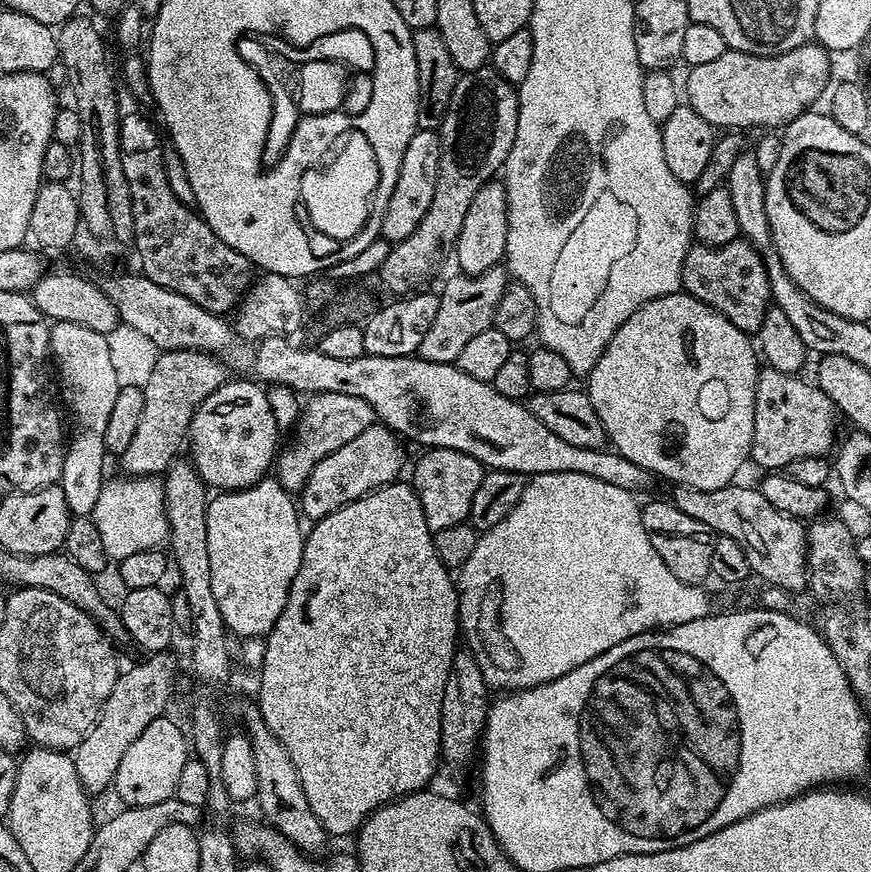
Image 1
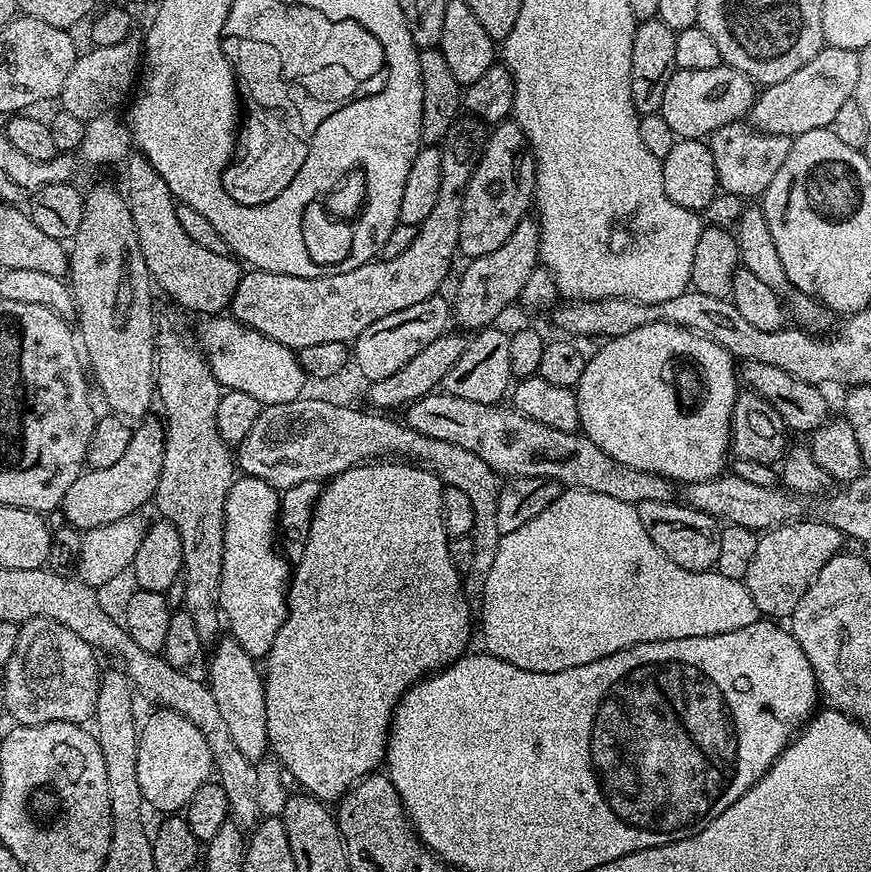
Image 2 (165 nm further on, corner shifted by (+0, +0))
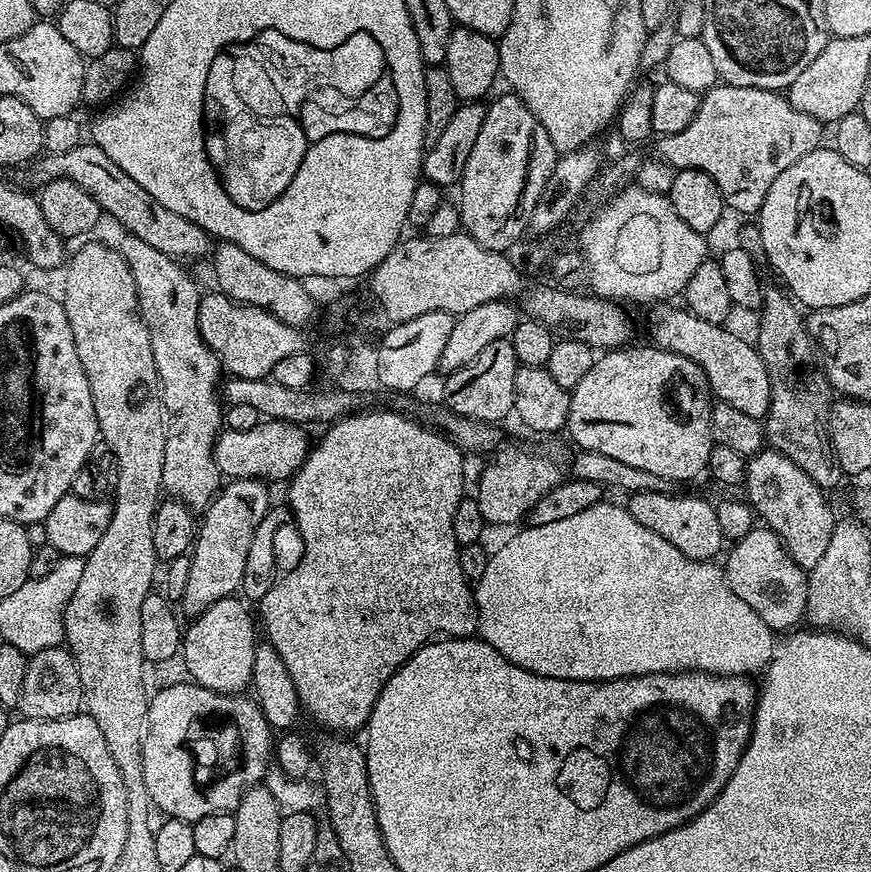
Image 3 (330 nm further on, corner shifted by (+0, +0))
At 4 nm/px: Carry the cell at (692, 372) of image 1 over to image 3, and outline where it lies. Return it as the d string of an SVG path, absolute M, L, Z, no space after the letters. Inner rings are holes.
M625 346L605 351L603 355L596 359L594 366L590 366L590 374L586 374L586 378L582 378L582 382L578 382L578 386L571 389L572 401L570 402L570 414L568 415L567 435L572 435L573 441L571 440L571 443L577 449L607 454L610 458L615 458L617 462L626 462L626 466L634 466L637 470L650 470L650 474L658 474L658 478L666 478L673 482L692 480L699 472L703 473L707 469L710 450L714 447L712 438L712 406L714 397L708 391L706 374L694 362L690 362L690 358L686 358L682 354L667 352L655 346L647 346L648 348L632 347Z

